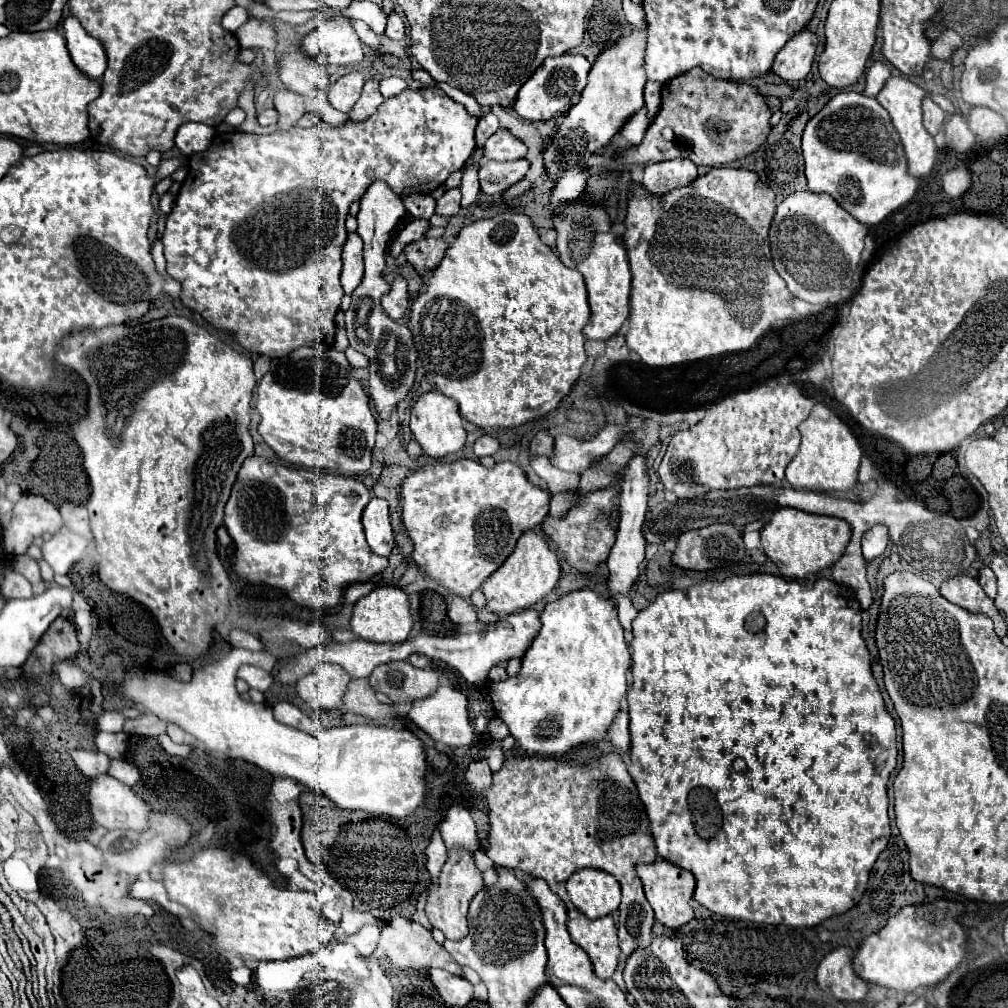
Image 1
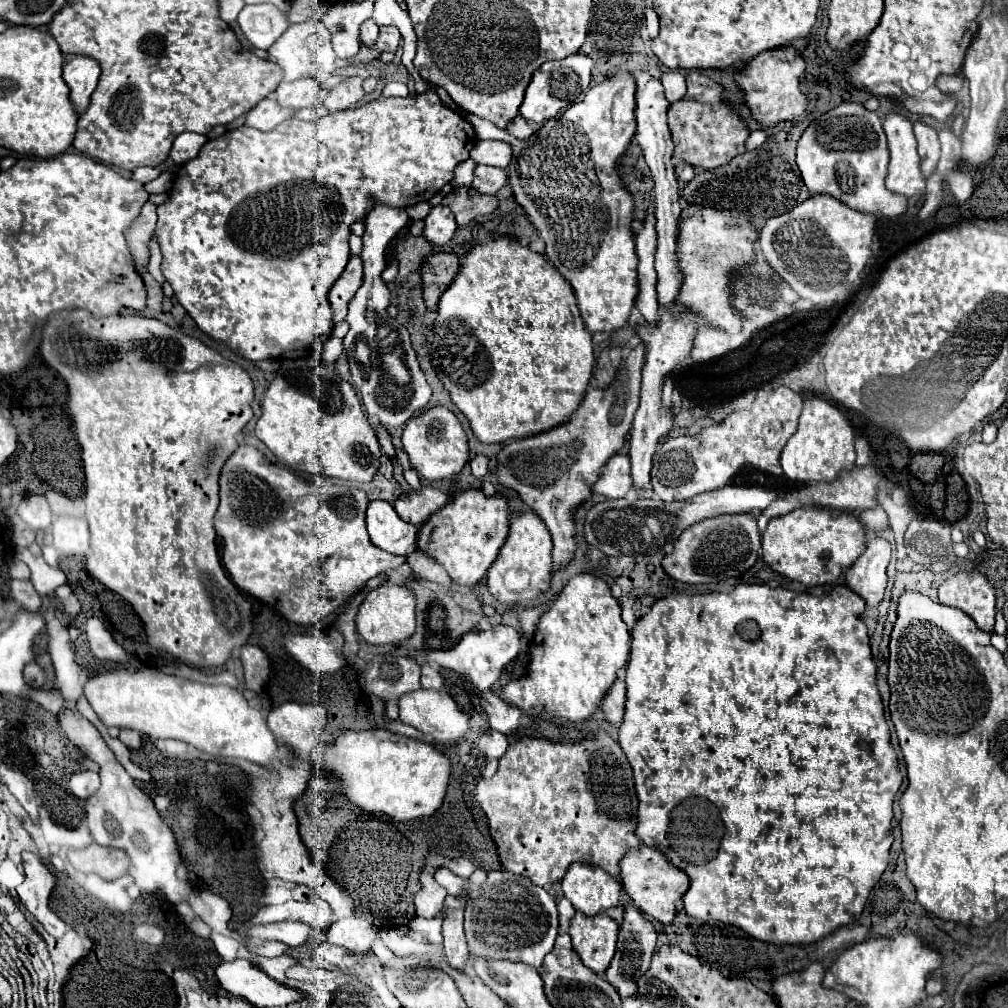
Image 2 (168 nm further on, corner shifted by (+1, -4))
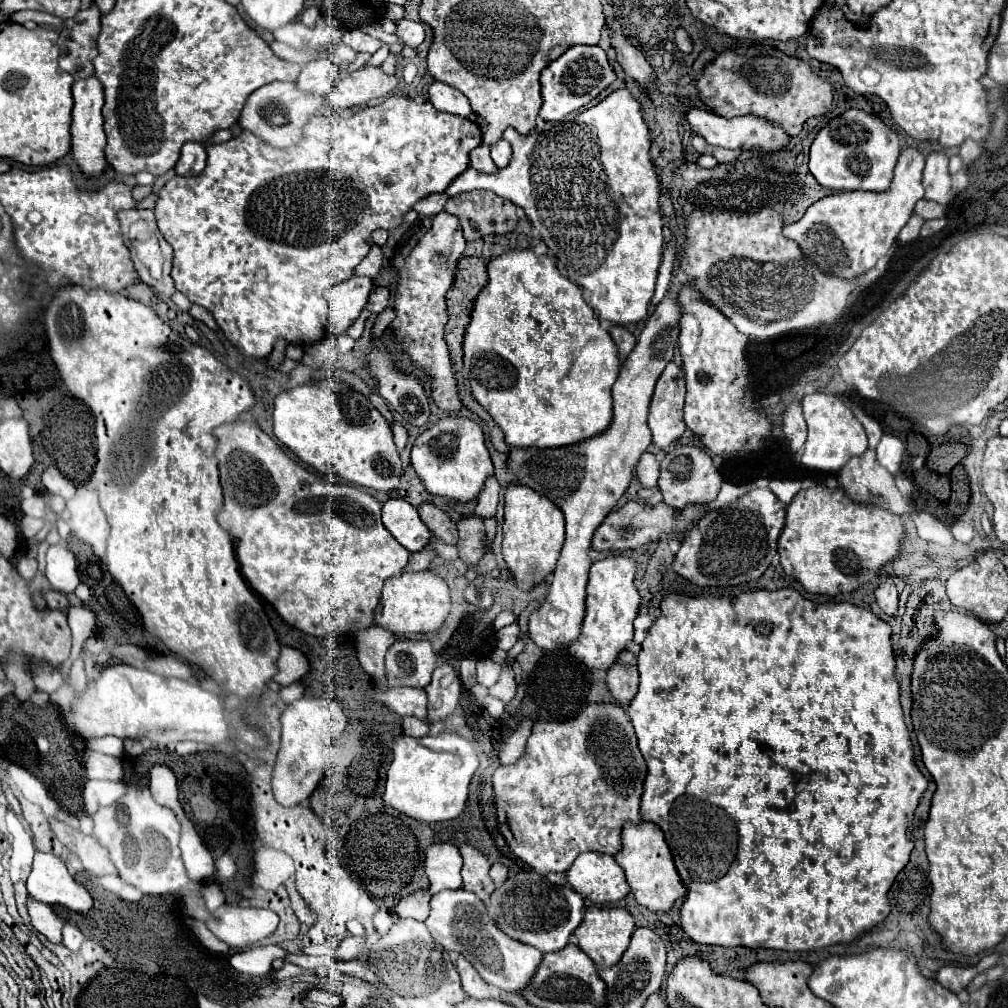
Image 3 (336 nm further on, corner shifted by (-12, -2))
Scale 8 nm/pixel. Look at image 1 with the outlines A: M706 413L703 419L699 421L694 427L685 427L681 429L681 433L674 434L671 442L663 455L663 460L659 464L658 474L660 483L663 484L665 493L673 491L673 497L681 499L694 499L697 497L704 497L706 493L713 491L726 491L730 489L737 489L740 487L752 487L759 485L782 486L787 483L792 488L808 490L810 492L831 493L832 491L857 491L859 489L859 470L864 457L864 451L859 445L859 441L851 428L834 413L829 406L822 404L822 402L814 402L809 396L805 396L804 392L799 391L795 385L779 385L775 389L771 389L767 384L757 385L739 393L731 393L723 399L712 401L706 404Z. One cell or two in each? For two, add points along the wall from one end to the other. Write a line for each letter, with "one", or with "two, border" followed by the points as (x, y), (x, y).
A: two, border (816, 402), (810, 413), (798, 425), (798, 451), (786, 466), (785, 482)

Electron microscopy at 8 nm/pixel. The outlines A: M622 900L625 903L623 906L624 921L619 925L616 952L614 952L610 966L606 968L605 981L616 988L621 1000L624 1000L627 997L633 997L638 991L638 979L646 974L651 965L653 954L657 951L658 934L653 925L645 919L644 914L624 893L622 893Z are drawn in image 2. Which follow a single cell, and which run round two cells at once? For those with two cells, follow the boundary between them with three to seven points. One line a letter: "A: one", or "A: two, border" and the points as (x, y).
A: one

